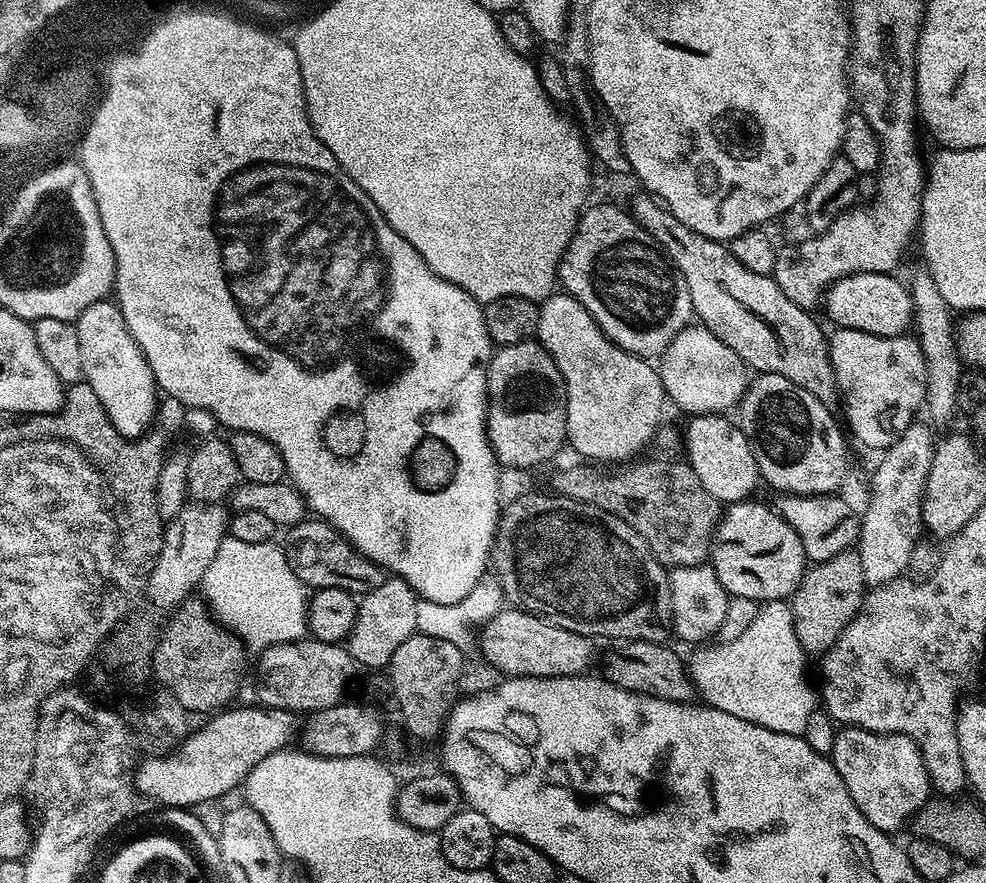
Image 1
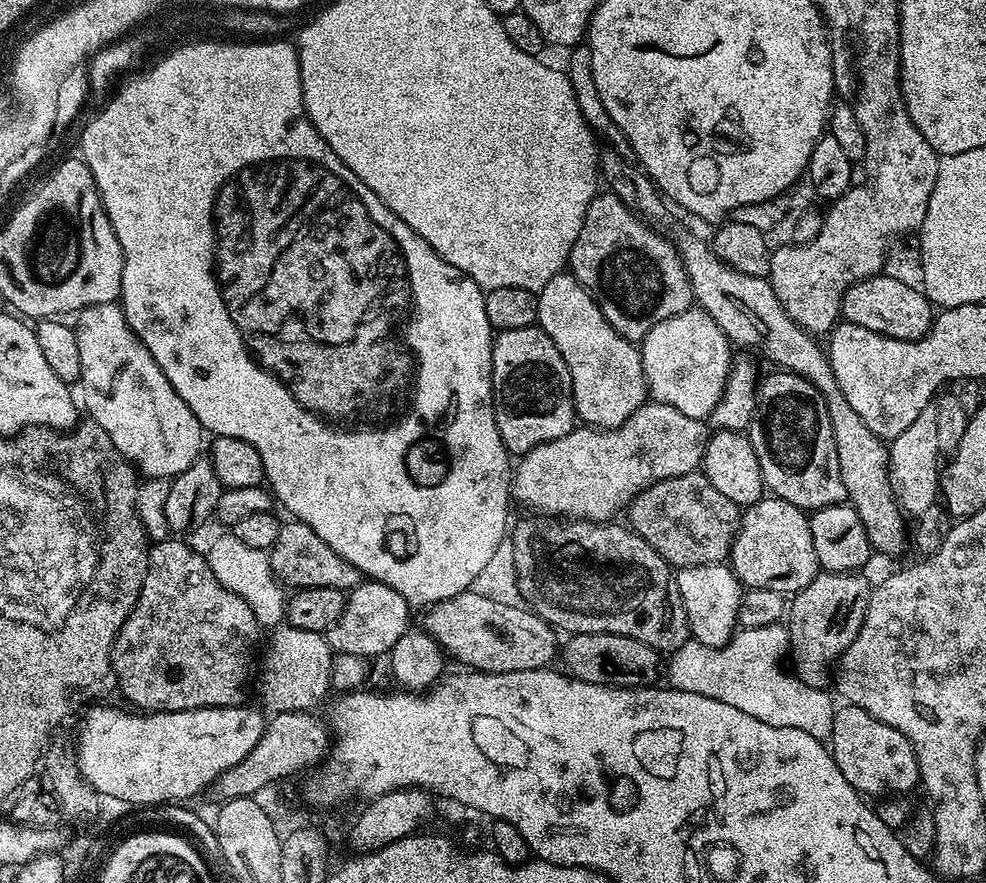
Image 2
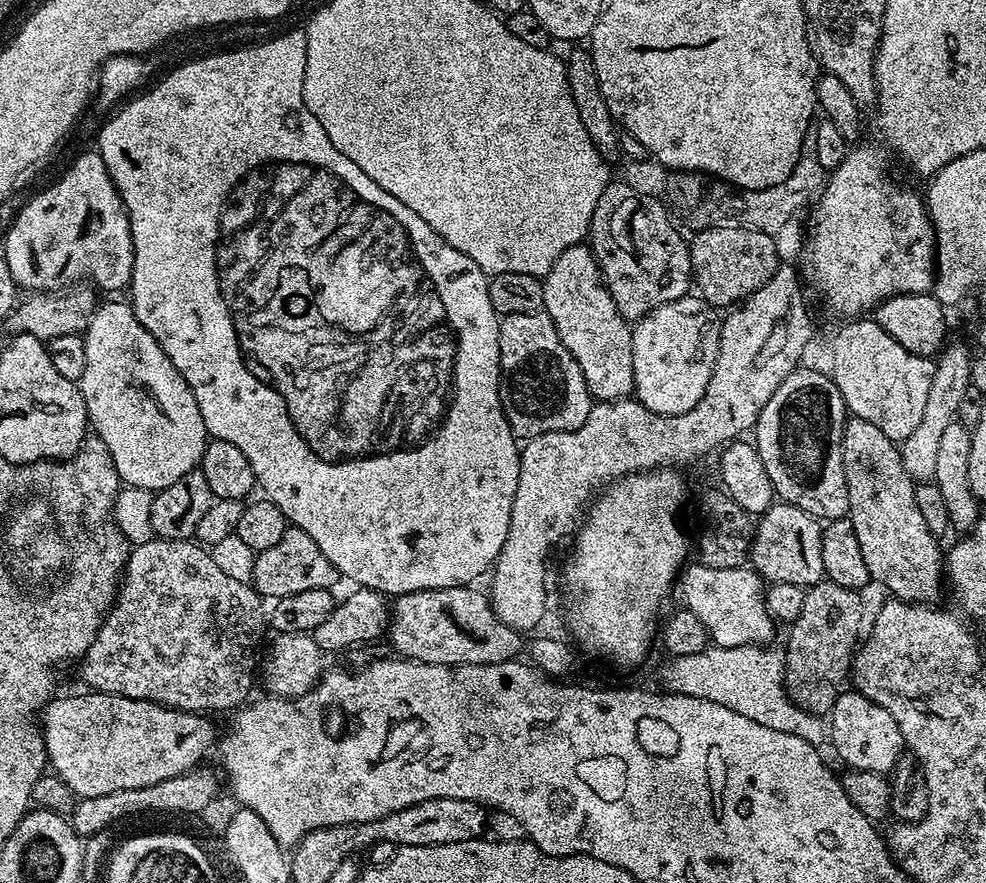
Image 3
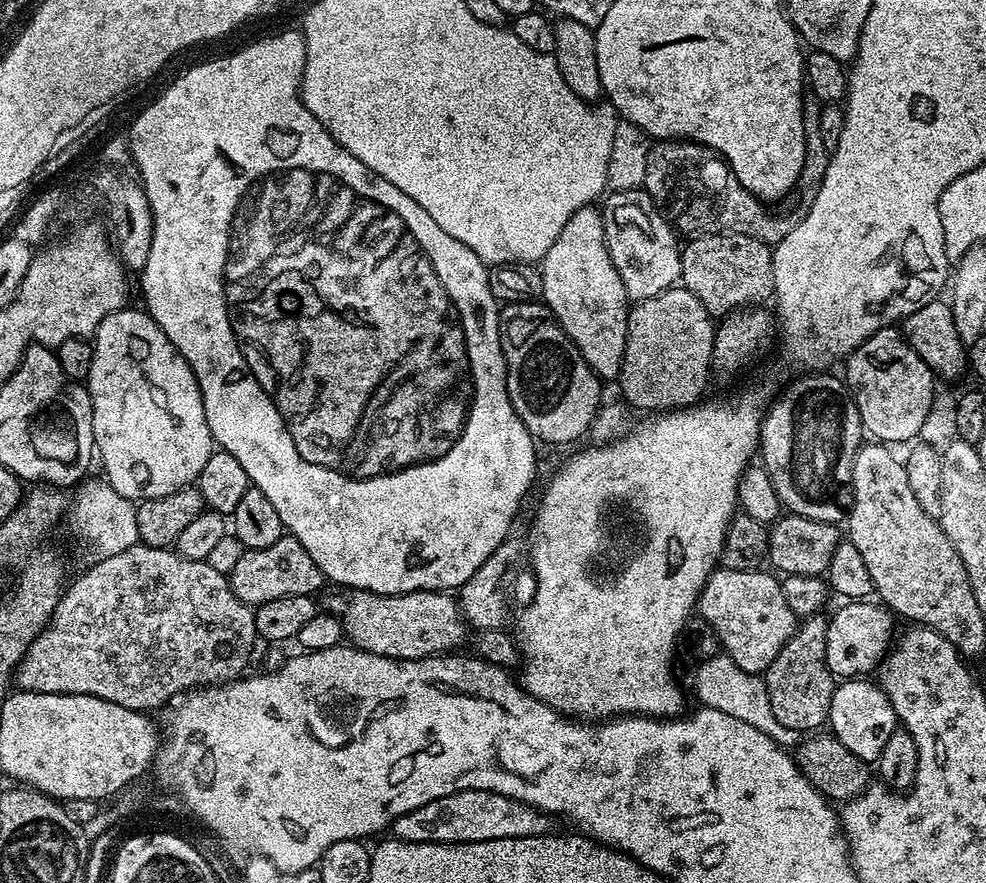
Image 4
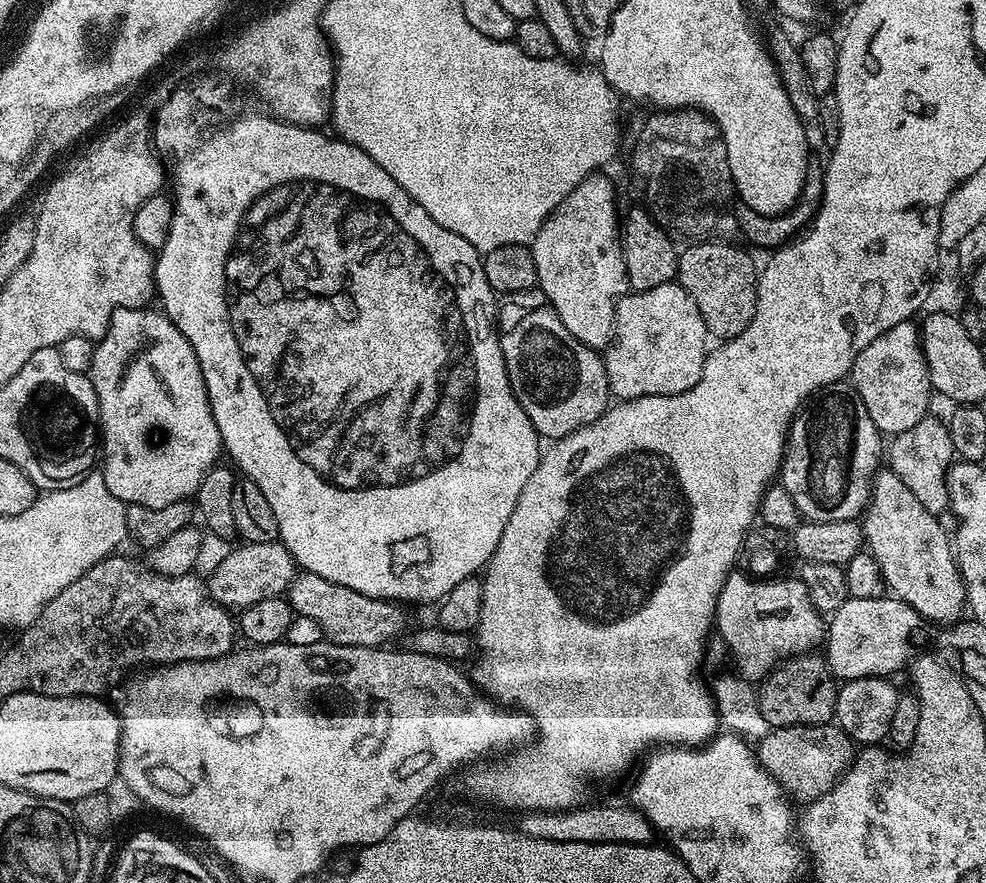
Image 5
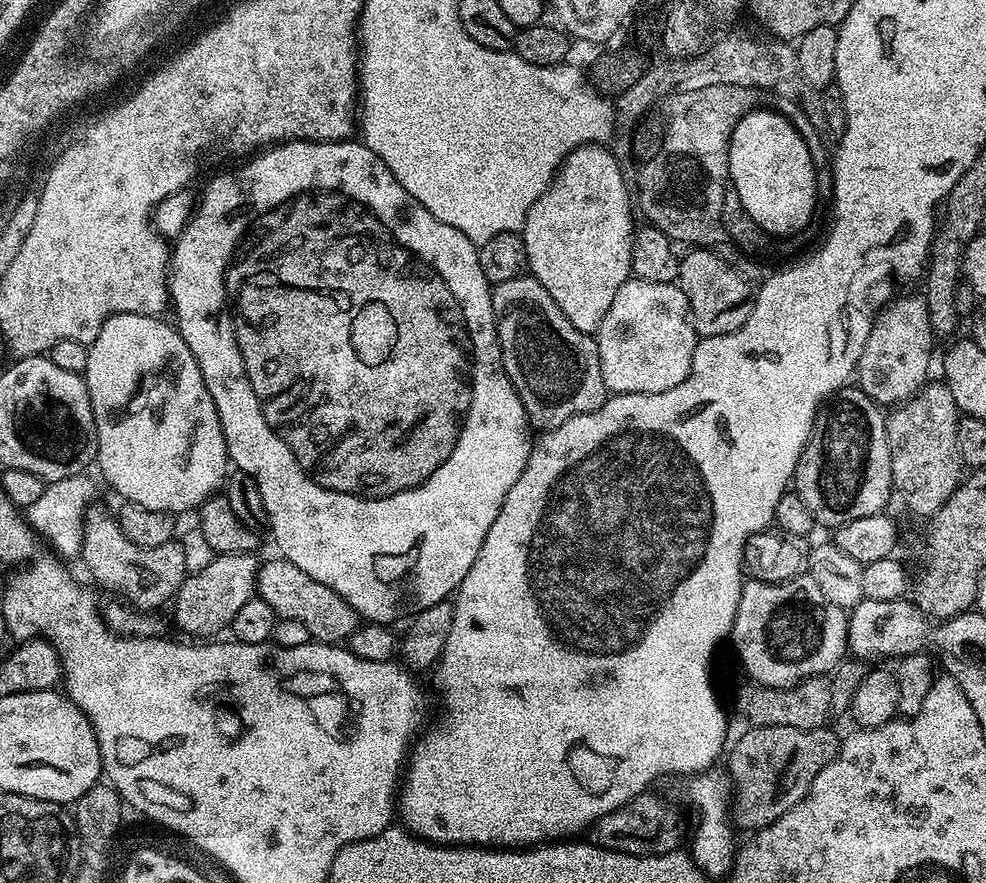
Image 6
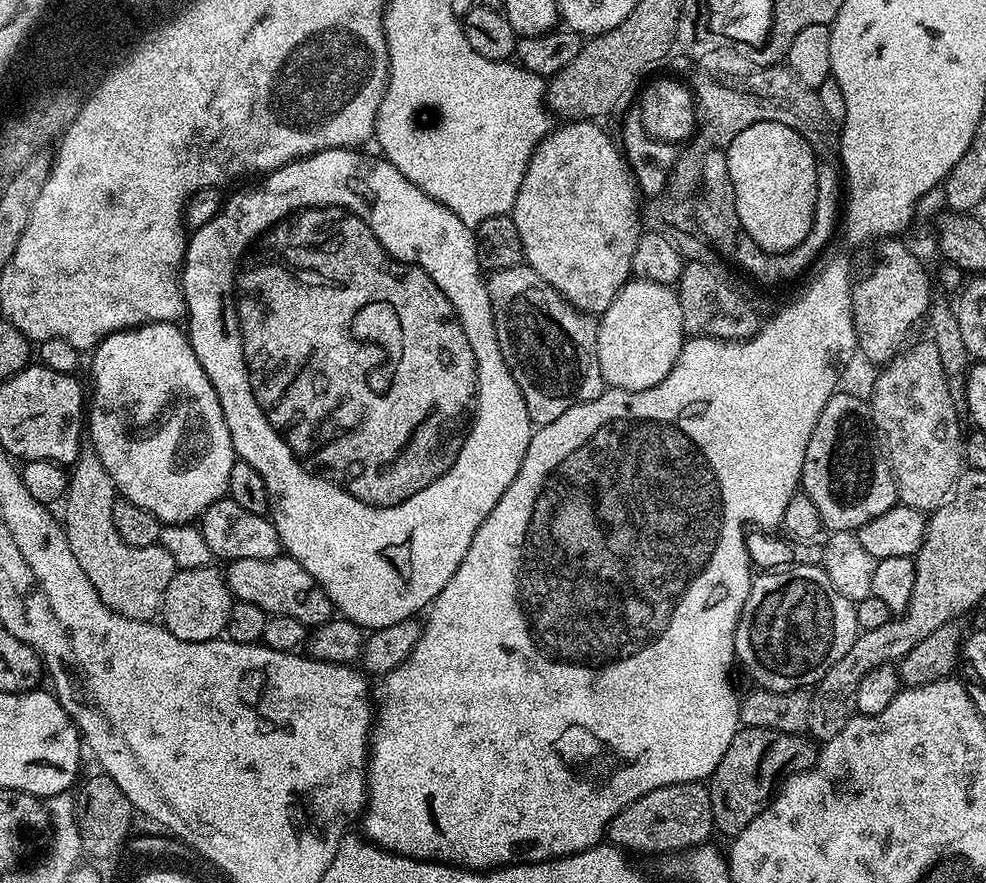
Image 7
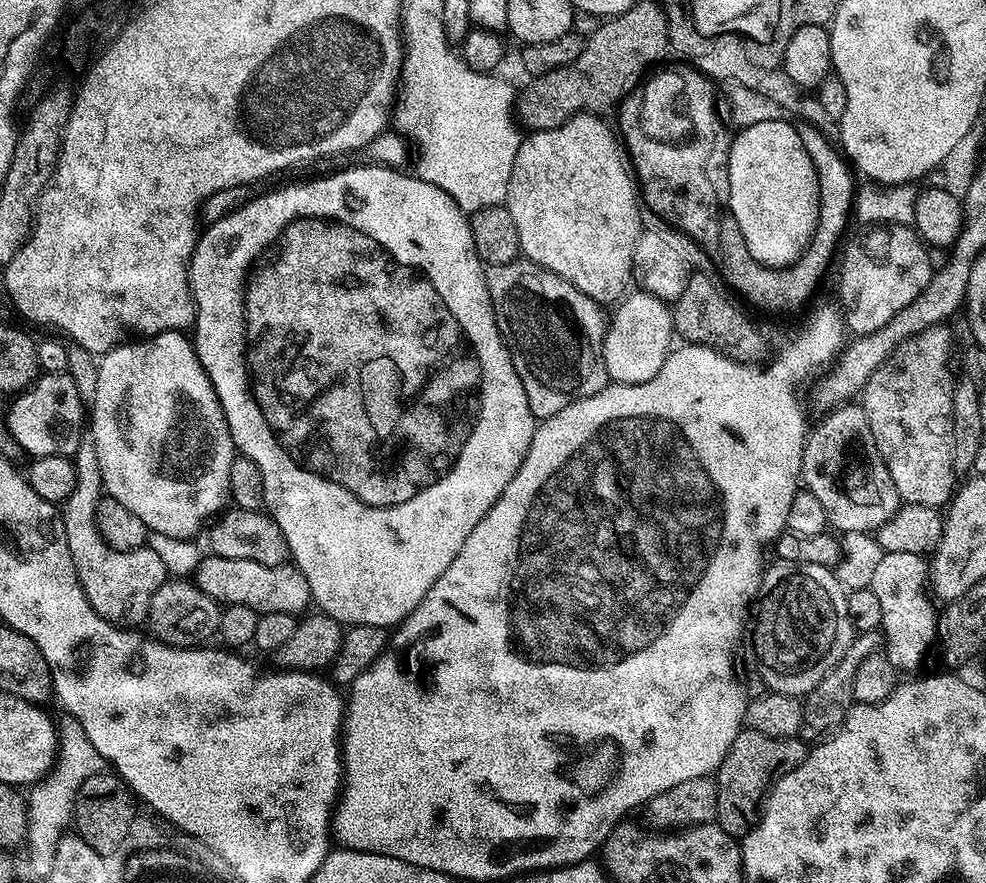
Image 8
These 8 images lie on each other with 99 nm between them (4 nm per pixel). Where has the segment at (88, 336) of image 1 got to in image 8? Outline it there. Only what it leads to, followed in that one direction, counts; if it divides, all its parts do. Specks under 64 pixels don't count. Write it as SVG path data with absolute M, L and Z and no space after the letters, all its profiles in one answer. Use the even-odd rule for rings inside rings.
M163 332L151 338L122 343L99 357L98 367L94 372L94 391L90 401L90 439L98 450L98 466L102 470L102 482L107 495L122 502L126 510L138 514L138 518L142 518L142 522L148 527L149 533L157 532L169 535L170 538L192 540L196 536L195 532L200 528L200 523L208 519L211 521L229 503L230 462L234 455L234 445L224 411L218 402L218 394L198 358L193 341L189 337L187 340L186 337L184 332Z

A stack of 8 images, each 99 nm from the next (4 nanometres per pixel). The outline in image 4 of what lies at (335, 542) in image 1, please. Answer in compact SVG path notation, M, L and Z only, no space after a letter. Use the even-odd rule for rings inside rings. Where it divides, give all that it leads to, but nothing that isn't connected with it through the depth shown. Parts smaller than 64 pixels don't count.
M285 534L281 540L274 542L274 546L245 550L228 576L228 584L239 600L259 606L274 602L274 598L312 596L320 587L325 587L326 581L322 570L318 570L318 562L306 554L306 546Z

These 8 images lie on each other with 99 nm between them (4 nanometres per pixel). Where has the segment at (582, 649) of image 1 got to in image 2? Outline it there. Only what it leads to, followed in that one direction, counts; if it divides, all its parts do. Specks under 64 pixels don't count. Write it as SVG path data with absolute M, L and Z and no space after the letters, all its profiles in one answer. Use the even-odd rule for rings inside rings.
M467 591L433 604L425 612L428 613L424 616L423 630L465 669L510 674L518 670L546 668L555 656L557 659L557 629L527 607L490 602Z

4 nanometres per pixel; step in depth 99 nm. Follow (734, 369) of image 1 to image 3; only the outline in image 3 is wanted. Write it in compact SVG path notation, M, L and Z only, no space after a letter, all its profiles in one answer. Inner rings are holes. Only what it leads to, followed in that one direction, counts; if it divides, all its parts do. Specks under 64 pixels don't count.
M689 294L635 321L632 329L635 399L654 414L686 414L706 394L718 358L720 320L717 309L699 295Z

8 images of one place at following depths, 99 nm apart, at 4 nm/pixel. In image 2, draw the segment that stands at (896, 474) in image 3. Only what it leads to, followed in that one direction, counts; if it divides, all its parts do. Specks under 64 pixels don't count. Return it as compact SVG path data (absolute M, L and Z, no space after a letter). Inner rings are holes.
M680 232L674 236L676 253L688 275L695 303L704 309L733 345L757 348L777 369L792 372L811 382L824 395L834 430L834 446L838 450L838 466L842 482L846 486L847 503L858 510L862 526L870 538L873 549L884 556L896 556L906 546L907 527L904 514L896 501L896 490L892 487L892 472L888 468L889 445L880 439L870 426L846 402L846 394L838 386L827 355L816 345L817 337L800 328L786 314L778 294L774 294L772 283L763 276L751 276L734 270L711 246L707 239L699 240L692 232Z

